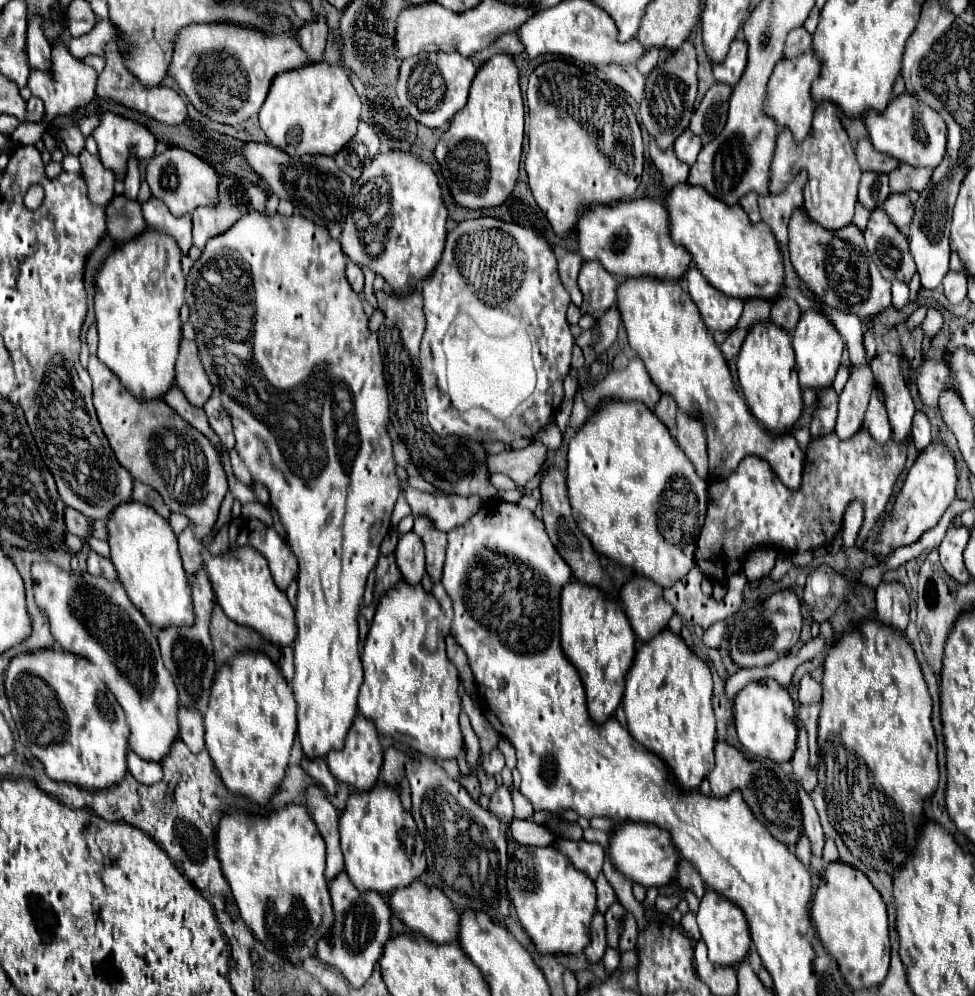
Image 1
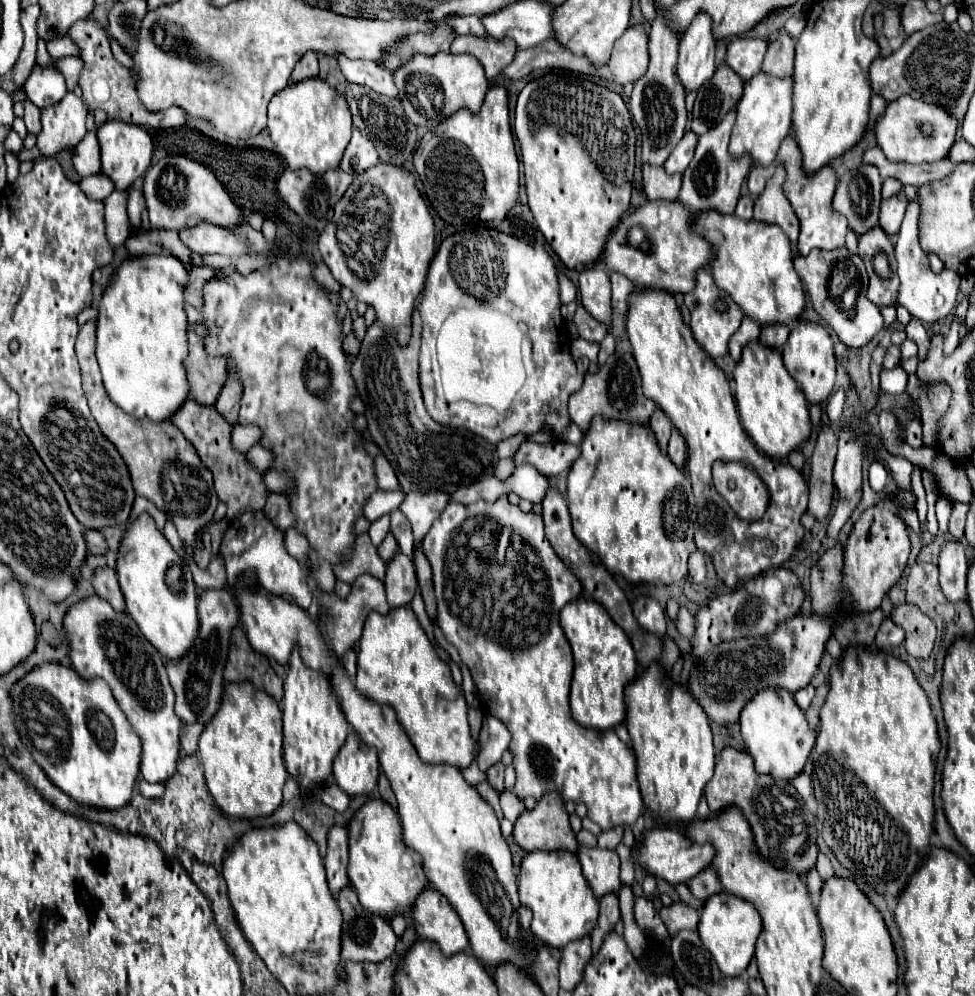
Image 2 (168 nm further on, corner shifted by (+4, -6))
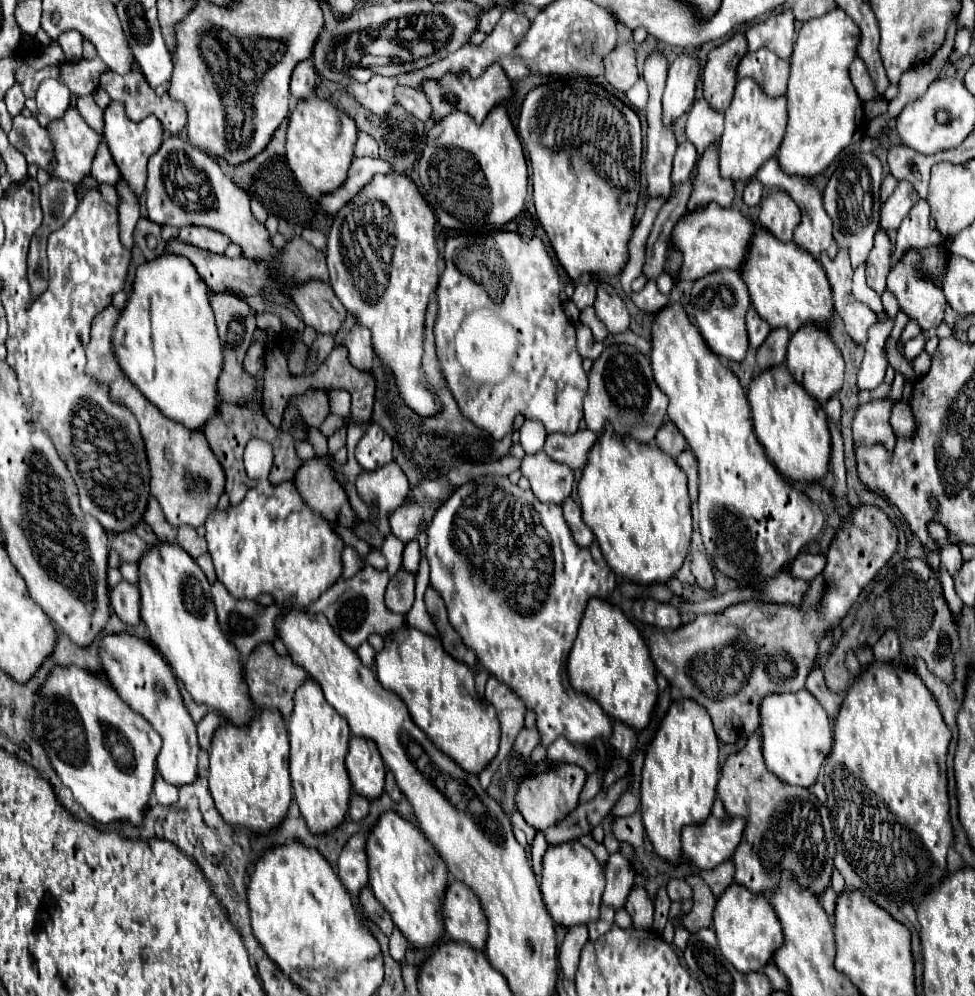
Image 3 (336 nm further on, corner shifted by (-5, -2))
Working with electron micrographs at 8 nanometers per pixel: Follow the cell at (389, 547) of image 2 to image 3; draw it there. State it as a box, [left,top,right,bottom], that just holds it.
[403,541,421,575]

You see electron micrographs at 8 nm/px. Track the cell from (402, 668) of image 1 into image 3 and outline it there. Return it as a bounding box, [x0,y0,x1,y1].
[375,627,501,775]

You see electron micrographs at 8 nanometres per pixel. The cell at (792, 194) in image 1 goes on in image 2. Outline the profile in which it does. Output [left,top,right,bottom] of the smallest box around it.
[754,165,800,245]

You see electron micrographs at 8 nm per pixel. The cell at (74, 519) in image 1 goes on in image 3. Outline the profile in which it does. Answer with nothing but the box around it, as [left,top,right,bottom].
[109,531,147,563]

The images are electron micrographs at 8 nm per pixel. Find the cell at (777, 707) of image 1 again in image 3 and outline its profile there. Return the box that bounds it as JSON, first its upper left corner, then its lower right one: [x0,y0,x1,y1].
[763,691,833,787]

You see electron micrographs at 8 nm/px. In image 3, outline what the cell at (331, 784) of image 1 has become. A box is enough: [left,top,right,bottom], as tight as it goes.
[349,795,369,821]

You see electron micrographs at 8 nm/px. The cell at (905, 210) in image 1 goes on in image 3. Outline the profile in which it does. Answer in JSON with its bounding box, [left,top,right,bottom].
[881,181,919,229]

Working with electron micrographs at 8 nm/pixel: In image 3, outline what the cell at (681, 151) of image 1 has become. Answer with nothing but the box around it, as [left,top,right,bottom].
[671,141,697,185]

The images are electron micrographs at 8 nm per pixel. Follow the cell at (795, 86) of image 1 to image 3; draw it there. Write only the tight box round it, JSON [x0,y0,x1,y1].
[719,79,787,181]

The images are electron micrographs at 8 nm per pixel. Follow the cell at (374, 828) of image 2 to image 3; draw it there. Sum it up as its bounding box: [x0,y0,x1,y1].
[367,811,449,949]

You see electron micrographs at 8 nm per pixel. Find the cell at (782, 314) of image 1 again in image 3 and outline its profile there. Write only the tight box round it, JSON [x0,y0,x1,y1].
[757,327,791,371]

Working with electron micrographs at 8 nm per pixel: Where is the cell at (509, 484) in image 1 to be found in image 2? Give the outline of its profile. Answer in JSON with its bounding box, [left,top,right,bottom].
[494,458,514,480]

